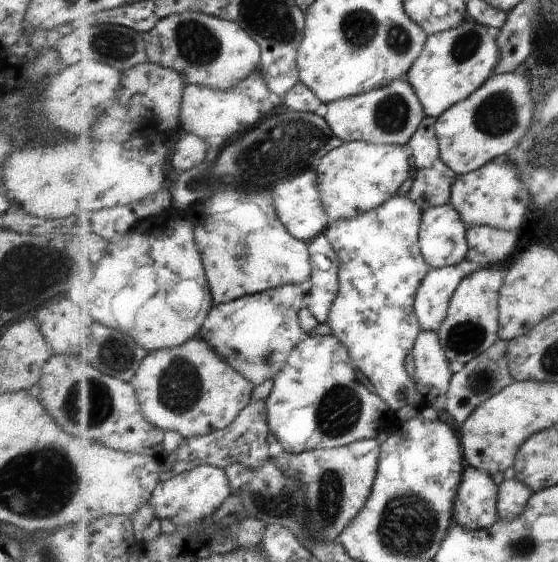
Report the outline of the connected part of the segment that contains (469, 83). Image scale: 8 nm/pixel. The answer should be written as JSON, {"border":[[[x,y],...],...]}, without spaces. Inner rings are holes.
{"border":[[[469,17],[459,28],[428,38],[424,53],[408,74],[428,116],[439,119],[457,103],[484,88],[502,57],[497,35],[488,26]]]}

